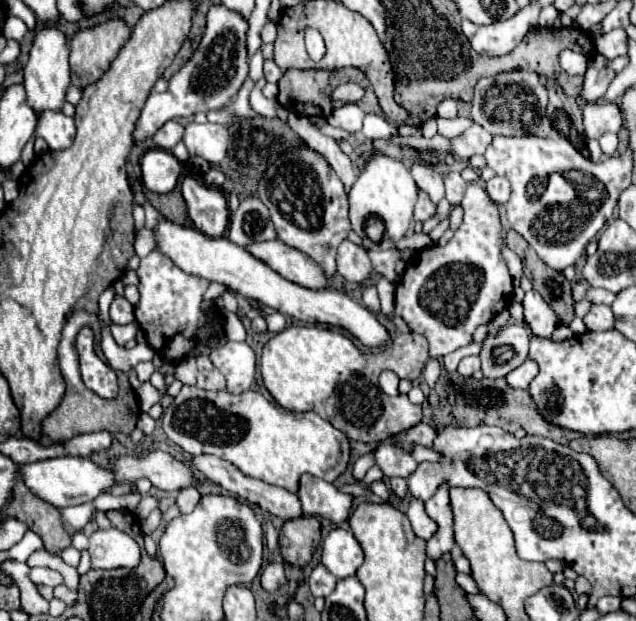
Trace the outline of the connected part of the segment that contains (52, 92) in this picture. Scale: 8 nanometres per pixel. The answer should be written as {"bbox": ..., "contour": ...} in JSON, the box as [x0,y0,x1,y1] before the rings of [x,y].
{"bbox":[25,25,69,113],"contour":[[[41,25],[35,33],[33,47],[29,61],[25,65],[25,91],[27,91],[27,103],[37,111],[43,113],[47,109],[61,111],[65,103],[65,93],[69,87],[69,49],[65,33],[57,25]]]}

